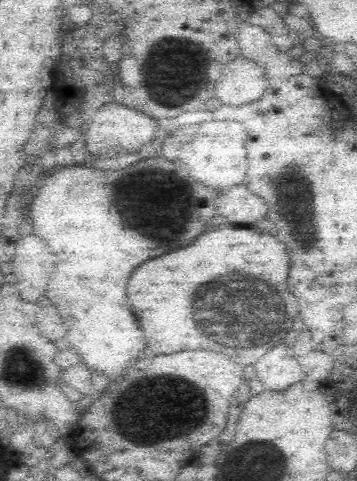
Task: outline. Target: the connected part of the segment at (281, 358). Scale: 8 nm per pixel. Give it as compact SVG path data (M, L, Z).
M276 346L258 362L254 364L254 374L268 392L282 394L296 382L300 382L305 374L292 358L292 348L286 346Z

